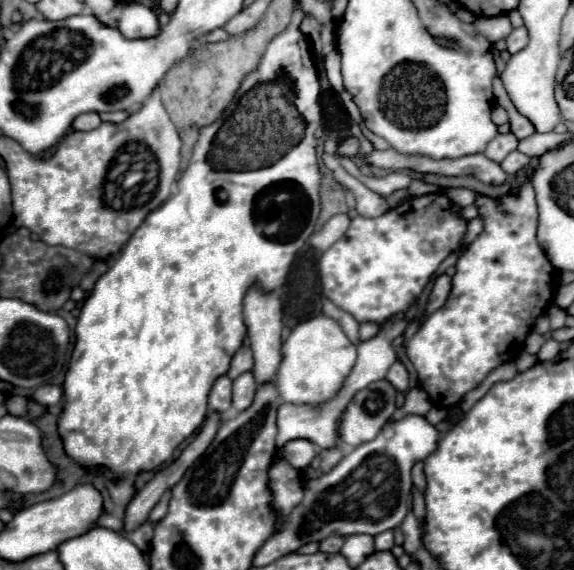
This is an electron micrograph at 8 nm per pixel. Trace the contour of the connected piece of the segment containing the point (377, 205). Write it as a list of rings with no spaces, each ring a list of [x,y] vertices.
[[[325,154],[323,156],[323,160],[325,160],[325,164],[333,170],[333,176],[335,176],[335,180],[337,182],[341,182],[343,186],[347,186],[351,192],[353,192],[353,196],[355,196],[355,200],[357,200],[357,214],[359,216],[367,216],[367,218],[373,218],[373,216],[381,216],[381,214],[385,214],[387,210],[389,210],[389,204],[385,202],[385,198],[383,196],[379,196],[377,192],[373,192],[373,190],[369,190],[365,184],[361,184],[355,176],[351,176],[337,160],[335,160],[335,156],[333,154]]]

